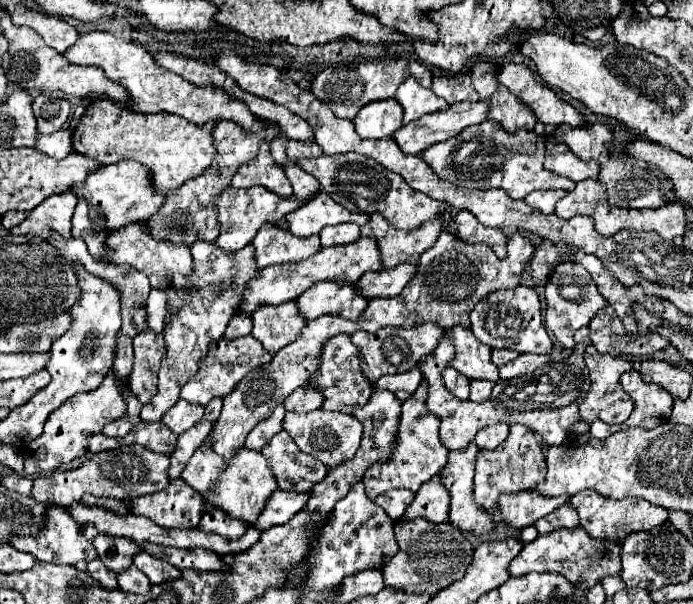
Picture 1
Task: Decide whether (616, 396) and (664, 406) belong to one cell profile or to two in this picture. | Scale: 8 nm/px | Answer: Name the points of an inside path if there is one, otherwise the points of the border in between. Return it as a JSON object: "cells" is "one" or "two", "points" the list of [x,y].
{"cells":"two","points":[[590,424],[599,421],[607,423],[609,426],[621,425],[632,414],[632,398],[626,393],[621,384],[621,376],[632,370]]}

